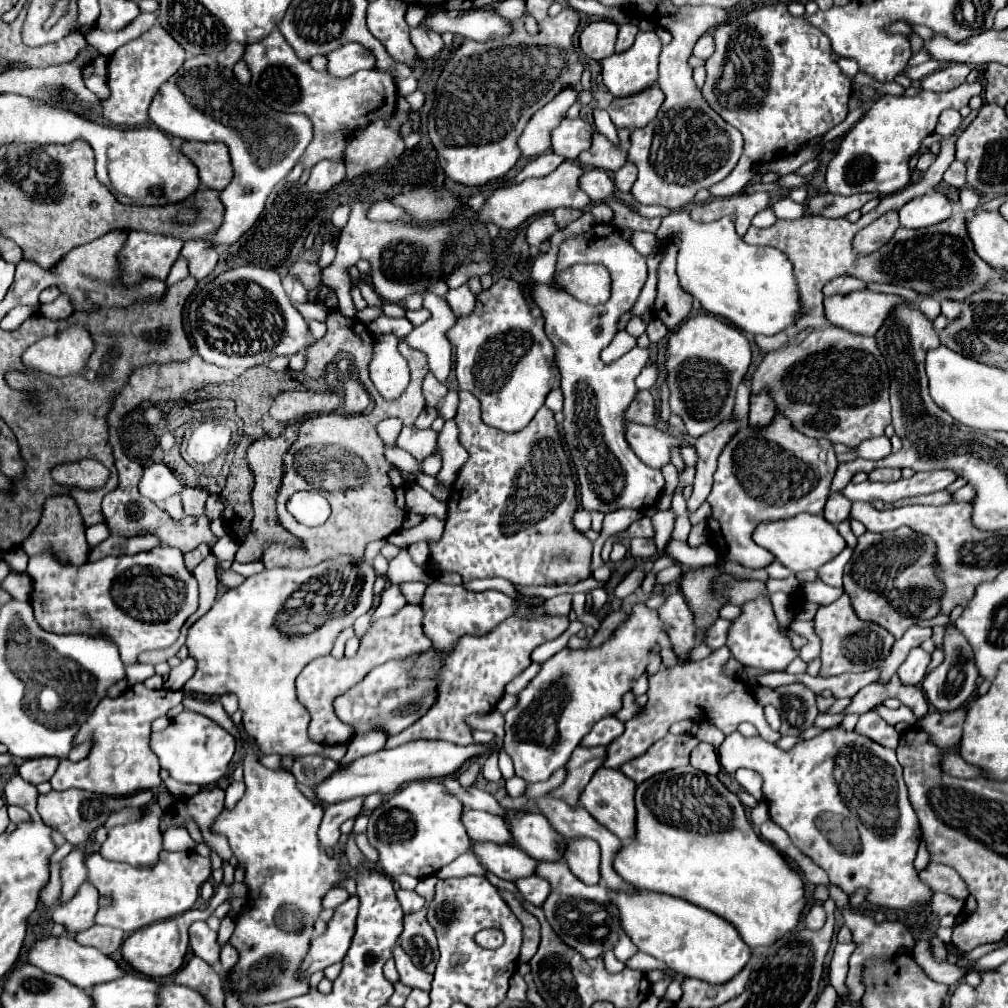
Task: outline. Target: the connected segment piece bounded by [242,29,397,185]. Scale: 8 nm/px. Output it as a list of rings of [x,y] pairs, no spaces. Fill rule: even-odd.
[[[272,31],[266,39],[246,45],[246,55],[242,57],[244,63],[248,65],[250,73],[252,73],[252,81],[250,87],[254,93],[258,93],[258,97],[278,109],[278,111],[288,111],[288,113],[304,113],[310,117],[310,121],[314,123],[314,141],[306,148],[304,157],[300,159],[304,163],[304,175],[298,181],[298,185],[304,185],[310,173],[310,167],[322,159],[336,159],[336,161],[344,161],[344,147],[346,147],[346,139],[350,135],[354,135],[356,131],[364,129],[368,123],[372,123],[374,119],[390,119],[397,107],[397,86],[394,79],[384,73],[384,71],[358,71],[346,79],[338,79],[330,73],[318,73],[310,67],[308,61],[298,59],[298,55],[294,53],[294,49],[286,43],[286,39],[282,37],[280,31]]]

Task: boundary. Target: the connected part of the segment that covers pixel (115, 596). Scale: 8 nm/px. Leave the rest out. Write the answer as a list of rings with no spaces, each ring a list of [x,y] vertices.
[[[112,535],[80,567],[64,565],[50,553],[36,555],[30,557],[28,575],[34,581],[32,607],[42,629],[58,635],[108,635],[118,645],[124,665],[130,665],[142,651],[166,649],[178,639],[180,627],[198,609],[198,583],[186,569],[180,551],[154,547],[146,553],[122,555],[124,545],[126,537]]]

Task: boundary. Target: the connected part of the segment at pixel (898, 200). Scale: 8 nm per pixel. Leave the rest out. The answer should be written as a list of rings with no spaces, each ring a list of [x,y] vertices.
[[[978,109],[970,111],[970,115],[964,117],[962,127],[958,127],[958,131],[954,135],[942,139],[942,149],[940,149],[936,161],[924,173],[920,183],[912,183],[912,185],[920,185],[918,187],[920,191],[892,193],[892,201],[890,201],[890,195],[886,195],[886,197],[882,197],[882,201],[880,201],[880,205],[876,209],[862,215],[856,223],[850,223],[844,217],[840,217],[840,219],[822,219],[822,215],[804,215],[802,219],[794,219],[794,221],[782,221],[780,219],[772,227],[766,227],[766,229],[750,227],[746,231],[746,235],[742,239],[748,245],[772,245],[772,247],[778,247],[792,261],[794,275],[798,279],[800,299],[802,299],[802,315],[796,321],[798,331],[802,331],[802,329],[820,329],[820,327],[824,327],[828,323],[826,315],[824,315],[824,305],[822,305],[822,301],[824,301],[822,287],[830,279],[834,279],[838,275],[858,275],[858,279],[862,279],[864,283],[876,281],[876,283],[902,285],[902,287],[918,291],[920,295],[938,297],[938,299],[952,299],[952,301],[964,301],[974,291],[986,289],[986,285],[990,281],[1004,281],[1006,279],[1006,275],[1002,275],[998,269],[990,267],[988,263],[984,263],[976,255],[974,245],[970,243],[970,235],[966,235],[966,215],[952,215],[950,219],[946,219],[942,223],[936,223],[932,227],[926,227],[926,229],[904,229],[904,227],[900,227],[894,233],[894,237],[880,251],[874,251],[870,255],[858,255],[852,249],[852,239],[860,229],[864,229],[868,223],[872,223],[874,219],[878,219],[886,211],[900,209],[910,199],[924,195],[928,189],[932,189],[936,183],[942,181],[944,171],[954,161],[956,139],[972,123],[972,119],[976,115],[978,115]]]

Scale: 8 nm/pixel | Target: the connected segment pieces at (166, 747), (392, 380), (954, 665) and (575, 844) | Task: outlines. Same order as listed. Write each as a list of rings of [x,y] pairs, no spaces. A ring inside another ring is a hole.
[[[182,711],[174,721],[170,721],[170,725],[164,731],[152,733],[150,745],[160,759],[160,767],[168,769],[170,777],[174,777],[180,783],[208,785],[216,783],[220,777],[226,775],[228,763],[236,749],[236,739],[212,719],[194,711]]]
[[[380,335],[370,363],[370,379],[384,399],[398,399],[408,387],[408,361],[398,353],[396,335]]]
[[[956,606],[949,618],[949,623],[946,625],[946,633],[944,633],[944,643],[942,643],[942,651],[944,651],[944,661],[932,669],[924,679],[922,679],[922,691],[928,699],[928,703],[932,707],[936,707],[938,711],[954,711],[958,707],[962,707],[970,695],[976,689],[976,679],[978,679],[978,669],[974,667],[974,653],[970,643],[966,643],[964,635],[958,631],[956,620],[962,614],[964,607]]]
[[[568,839],[564,859],[580,881],[588,885],[600,883],[600,847],[592,839]]]

